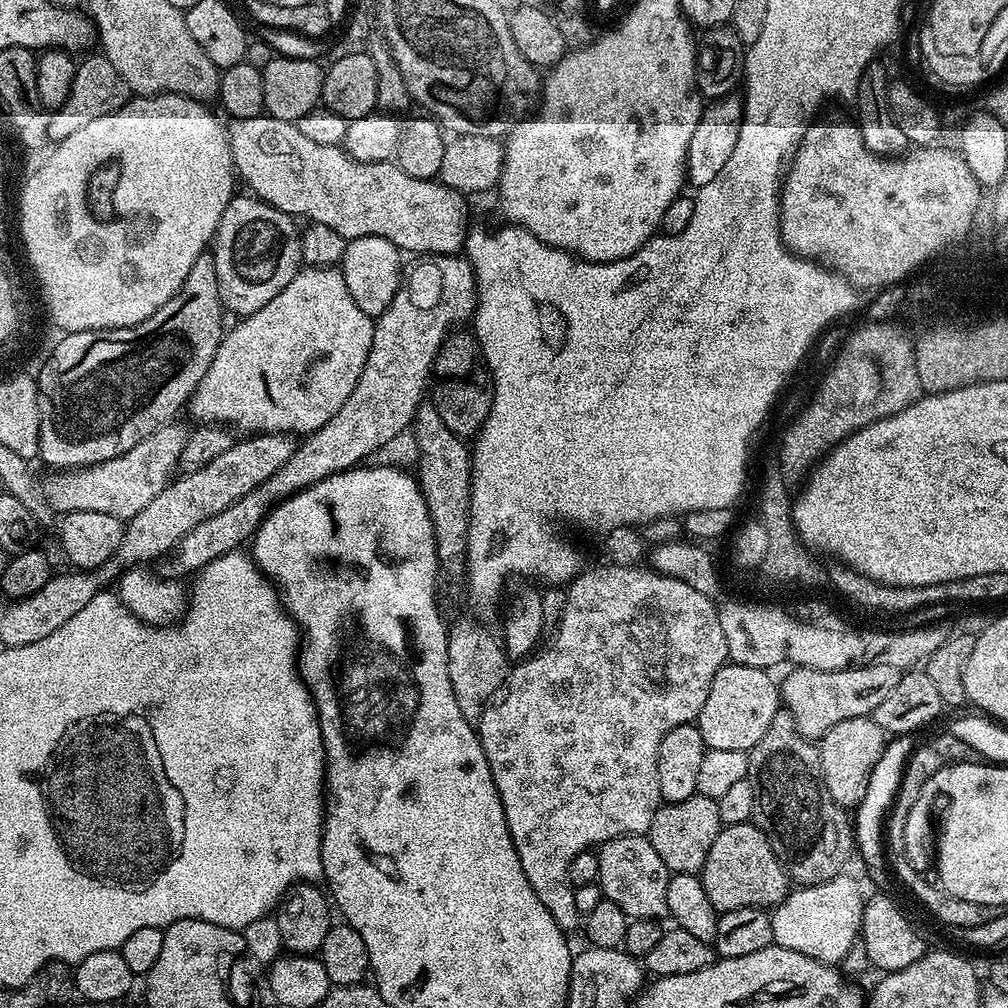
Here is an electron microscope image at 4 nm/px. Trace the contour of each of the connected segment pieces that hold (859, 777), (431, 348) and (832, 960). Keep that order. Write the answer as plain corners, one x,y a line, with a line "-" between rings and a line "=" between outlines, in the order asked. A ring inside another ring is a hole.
872,716
846,718
838,726
830,726
825,736
819,737
820,773
830,798
845,810
852,810
862,802
870,781
871,771
877,765
886,745
886,734
=
421,255
412,265
407,265
403,273
400,288
394,294
390,306
380,316
375,317
372,326
372,341
370,354
366,358
366,366
362,366
362,374
356,379
354,390
350,390
350,398
342,402
342,410
326,422
316,432
307,433
297,443
294,454
280,470
270,474
266,482
262,482
250,494
238,498
222,514
214,514
214,518
206,518
206,522
198,522
190,534
182,534
178,542
170,551
164,553
158,561
159,575
166,580
183,579
199,573
207,564
214,562
214,558
222,558
228,552
235,552
241,546
247,545
255,535
256,528
264,521
269,510
287,496
293,496
303,488
314,486
322,482
327,476
344,472
348,468
357,467
367,456
375,454
379,448
387,446
391,440
396,440
404,431
413,427
416,412
426,400
426,389
430,384
430,377
436,367
436,355
440,347
448,339
454,326
460,326
463,320
471,321
476,310
476,272
472,268
471,260
455,256
=
841,874
830,878
821,884
805,884
796,886
788,895
771,909
772,939
778,946
786,946
786,950
798,950
798,954
806,954
806,958
814,958
823,964
839,965
844,958
850,944
854,942
860,932
862,914
860,905
865,897
860,894
860,884
849,874

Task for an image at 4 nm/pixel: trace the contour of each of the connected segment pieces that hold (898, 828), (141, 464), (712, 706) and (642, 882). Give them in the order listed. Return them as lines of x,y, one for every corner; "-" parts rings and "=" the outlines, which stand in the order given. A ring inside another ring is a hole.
924,744
924,746
921,746
922,745
919,745
912,752
906,763
898,793
896,794
886,818
884,826
884,843
887,865
891,868
895,877
897,878
898,876
911,889
910,892
913,894
914,898
917,896
923,896
920,904
925,907
925,909
928,908
936,916
972,916
968,918
991,918
994,916
1001,916
1005,911
1005,907
1000,904
967,902
966,899
958,899
953,896
950,896
950,904
946,904
947,900
942,898
942,895
946,891
938,887
933,881
932,883
928,882
928,878
913,867
903,854
905,848
906,817
910,814
910,809
914,806
914,802
917,801
922,786
924,786
926,782
938,772
938,770
945,767
946,764
946,761
944,761
938,750
934,750
930,744
-
916,764
920,764
920,784
916,784
916,788
912,788
912,780
908,780
908,776
912,776
912,768
916,768
=
169,422
158,430
154,430
154,434
150,434
145,440
138,442
138,446
126,450
126,454
122,454
118,458
110,458
106,462
95,464
89,468
53,471
52,477
45,484
43,481
42,495
53,513
56,514
94,510
98,514
110,514
110,518
118,518
122,522
126,522
130,518
134,518
134,514
139,514
157,494
162,494
162,490
173,479
187,438
188,432
180,425
180,422
=
728,663
711,682
706,703
696,725
707,749
751,751
769,729
774,714
780,710
780,690
765,669
=
647,835
615,836
599,845
598,881
603,899
614,902
618,910
634,920
660,920
668,916
666,886
670,875
666,862
658,858
658,850

